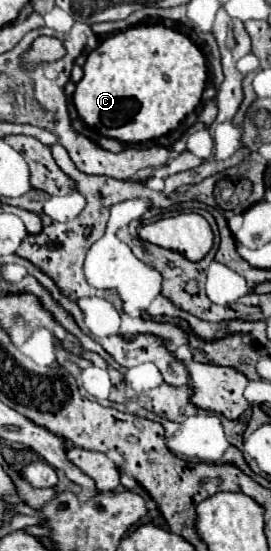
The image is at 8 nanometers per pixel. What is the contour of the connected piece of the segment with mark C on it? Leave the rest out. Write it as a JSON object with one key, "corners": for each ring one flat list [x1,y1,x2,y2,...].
{"corners":[[163,24,133,26,111,34,87,56,83,72,85,76,73,94,73,104,79,116,101,136,115,138,123,144,145,144,177,130,183,118,199,104,207,80,207,64,201,50,187,36]]}

